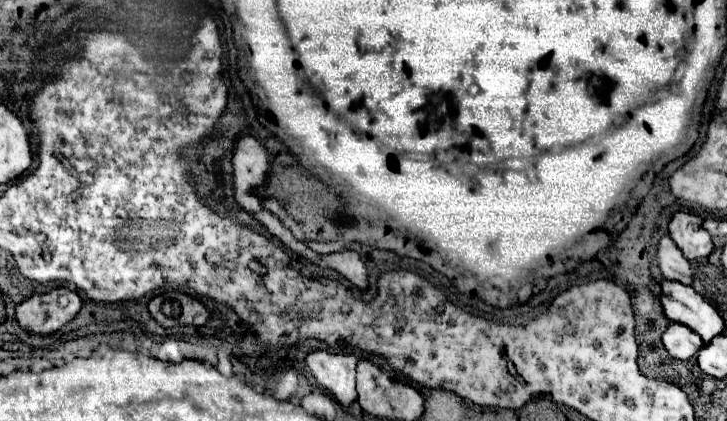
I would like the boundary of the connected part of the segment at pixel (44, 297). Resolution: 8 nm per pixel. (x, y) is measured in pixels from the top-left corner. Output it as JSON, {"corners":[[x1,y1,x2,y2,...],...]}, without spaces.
{"corners":[[58,287,50,293,32,295,24,299,16,307,16,319,26,331,48,335,58,331,70,319,74,319,80,307,82,299,76,291,68,287]]}

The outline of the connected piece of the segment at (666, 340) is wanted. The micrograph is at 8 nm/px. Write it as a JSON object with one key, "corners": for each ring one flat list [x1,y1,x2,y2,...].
{"corners":[[670,323,670,327,662,335,662,343,670,357,674,359,690,359,702,347,702,339,690,327,680,323]]}

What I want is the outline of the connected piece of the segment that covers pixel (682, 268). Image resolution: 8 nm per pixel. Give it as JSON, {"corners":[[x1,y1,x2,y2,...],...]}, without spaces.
{"corners":[[662,235,658,241,656,263,658,263,658,267,666,279,678,281,684,285,692,283,690,263,688,263,688,259,684,259,682,251,676,247,676,243,668,235]]}

